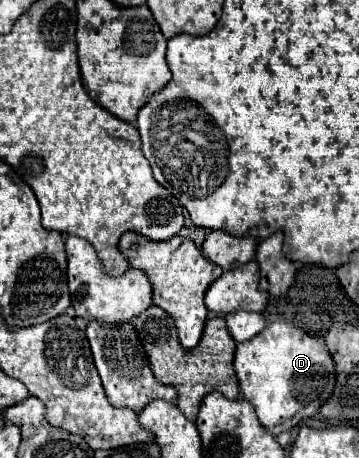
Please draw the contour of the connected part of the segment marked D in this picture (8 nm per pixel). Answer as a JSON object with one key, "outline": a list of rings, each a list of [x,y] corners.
{"outline":[[[273,321],[253,339],[241,345],[237,343],[233,367],[239,379],[241,397],[255,407],[261,425],[265,429],[269,427],[273,433],[295,415],[315,415],[335,387],[335,363],[329,349],[325,349],[323,337],[285,321]]]}

